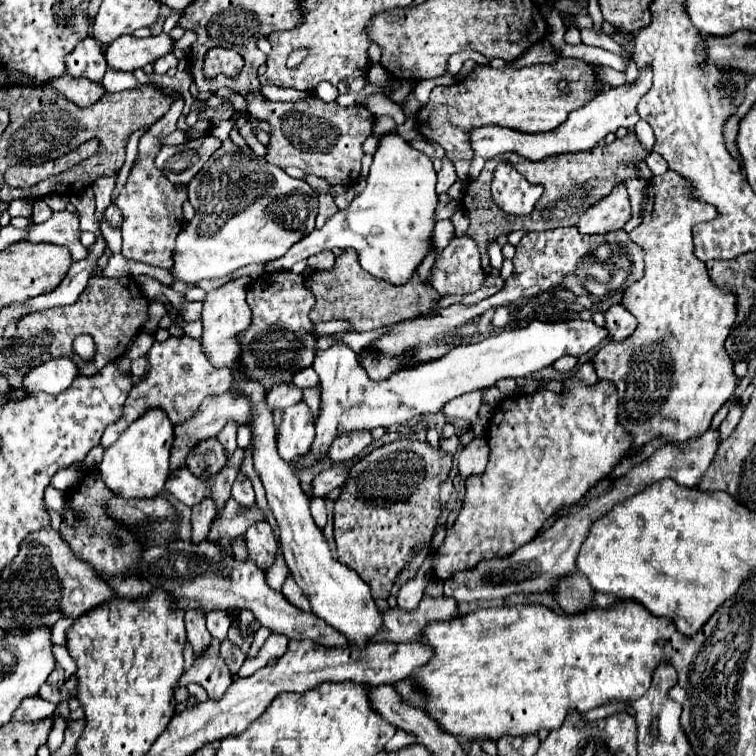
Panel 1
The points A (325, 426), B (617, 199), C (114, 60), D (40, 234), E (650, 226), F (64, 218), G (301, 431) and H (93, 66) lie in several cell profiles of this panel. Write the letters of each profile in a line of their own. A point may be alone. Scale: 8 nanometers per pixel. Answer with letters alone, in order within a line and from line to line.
A
B
C
D F
E
G
H

